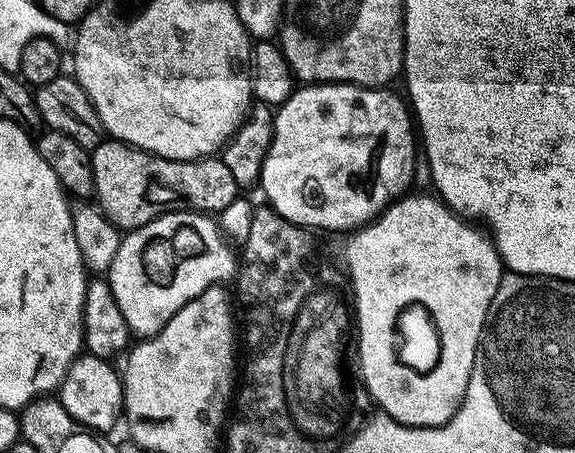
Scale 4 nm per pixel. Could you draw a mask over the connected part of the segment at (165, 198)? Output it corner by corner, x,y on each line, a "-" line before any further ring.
106,138
101,141
101,145
92,149
91,167
96,203
108,220
121,230
142,228
147,222
165,212
192,210
202,214
217,214
213,212
221,212
224,208
231,207
239,195
235,177
219,158
168,160
162,156
152,156
150,152
141,148
133,148
130,144
124,144
122,140

